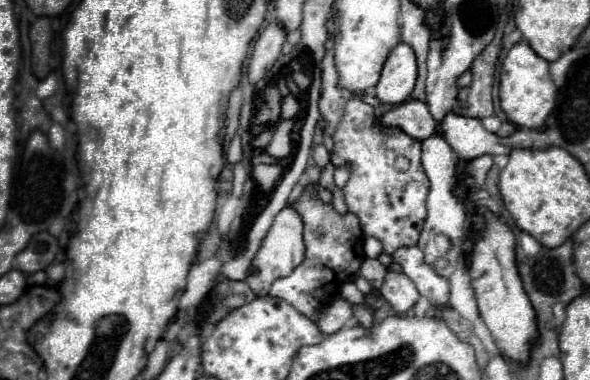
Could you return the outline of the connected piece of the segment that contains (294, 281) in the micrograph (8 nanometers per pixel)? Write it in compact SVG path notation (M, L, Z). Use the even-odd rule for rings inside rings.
M307 187L303 197L297 203L293 203L293 207L305 221L305 245L307 245L305 261L289 277L277 279L271 285L269 295L285 299L299 313L315 321L319 309L327 303L327 299L331 299L331 295L339 289L339 285L355 279L355 273L365 255L359 219L351 213L339 215L331 205L323 205L313 197L313 189L315 187Z

